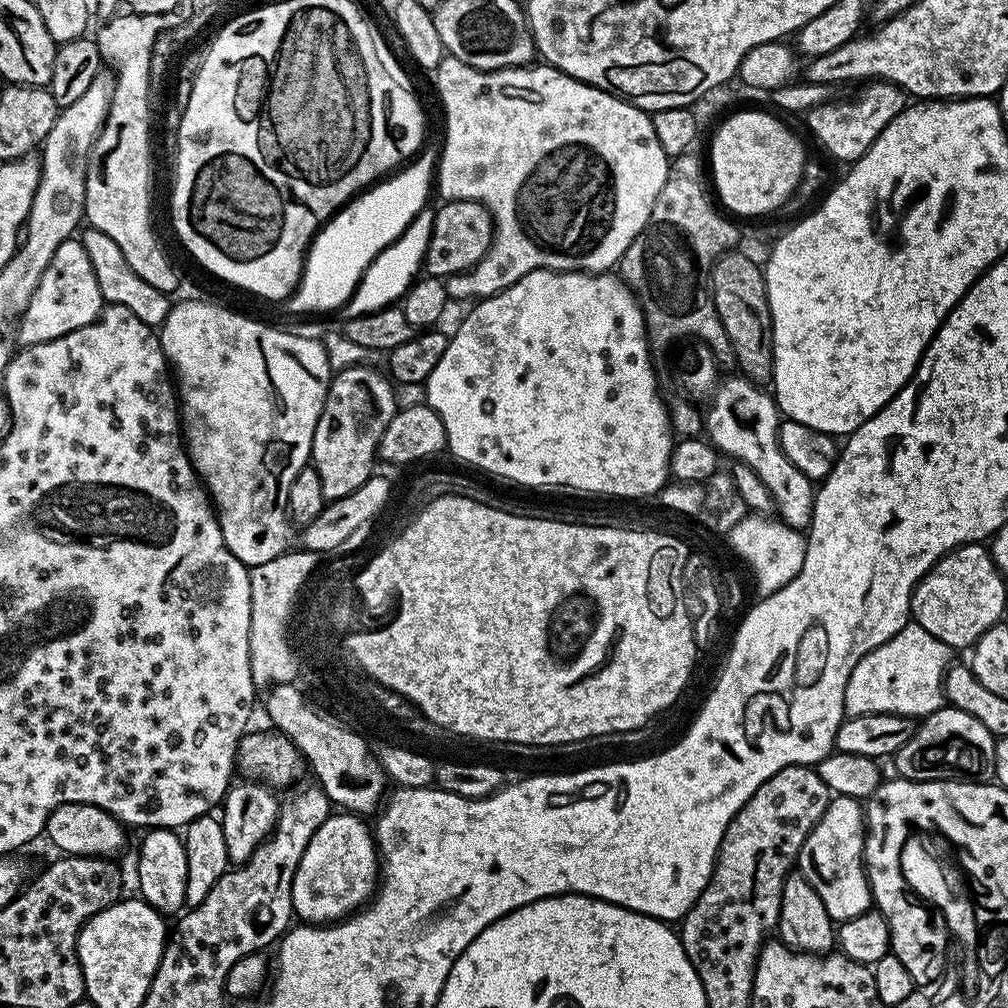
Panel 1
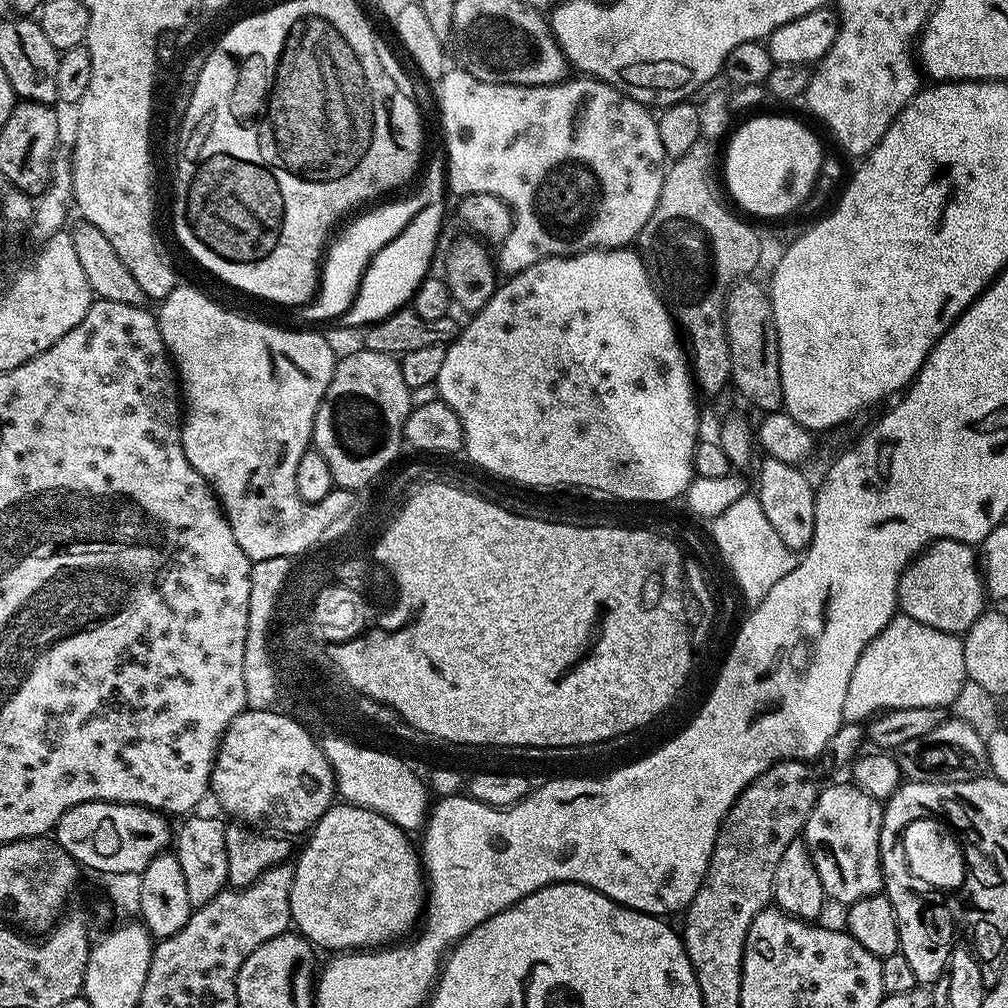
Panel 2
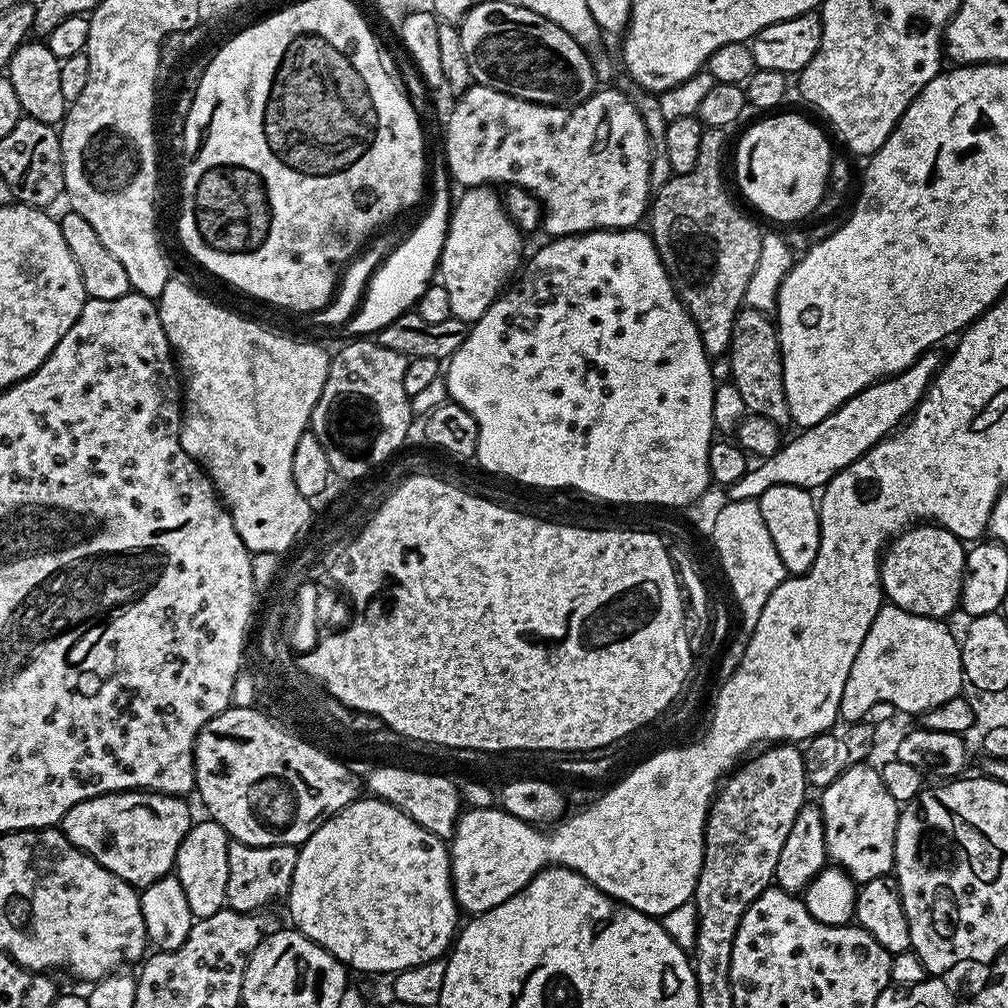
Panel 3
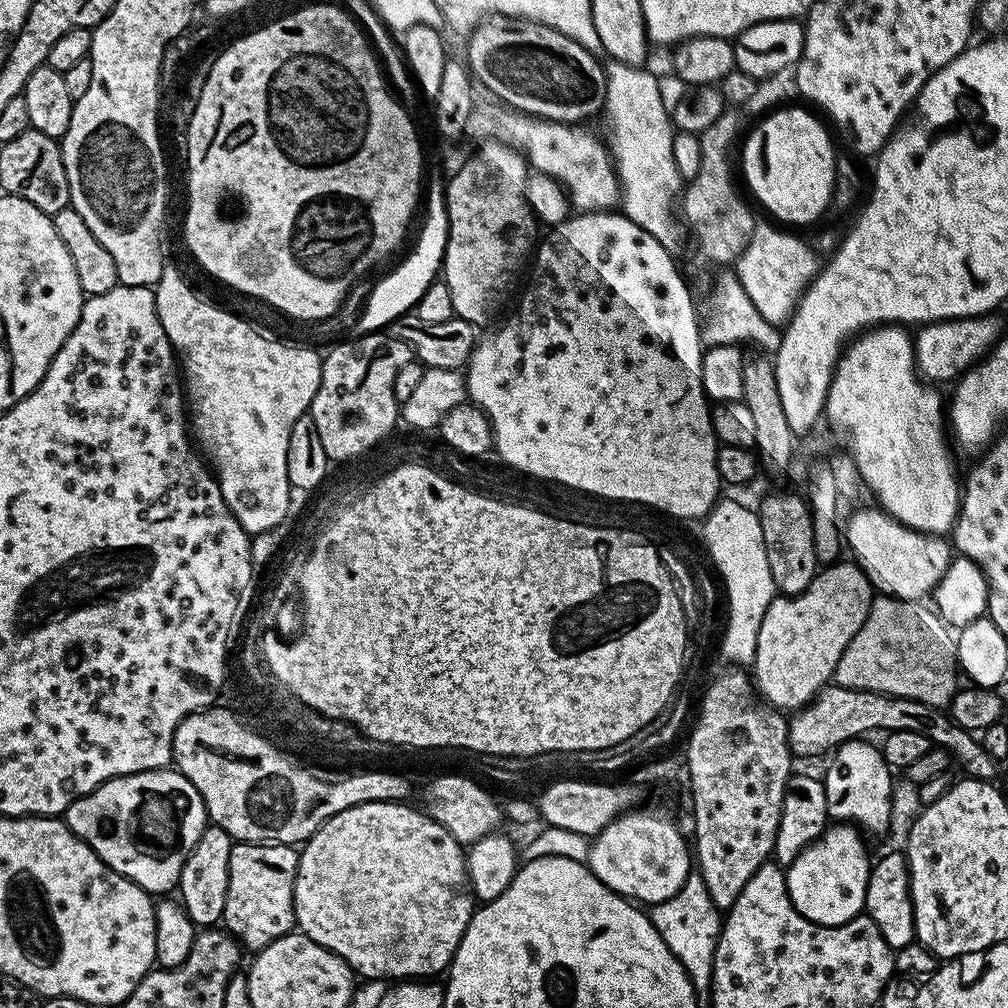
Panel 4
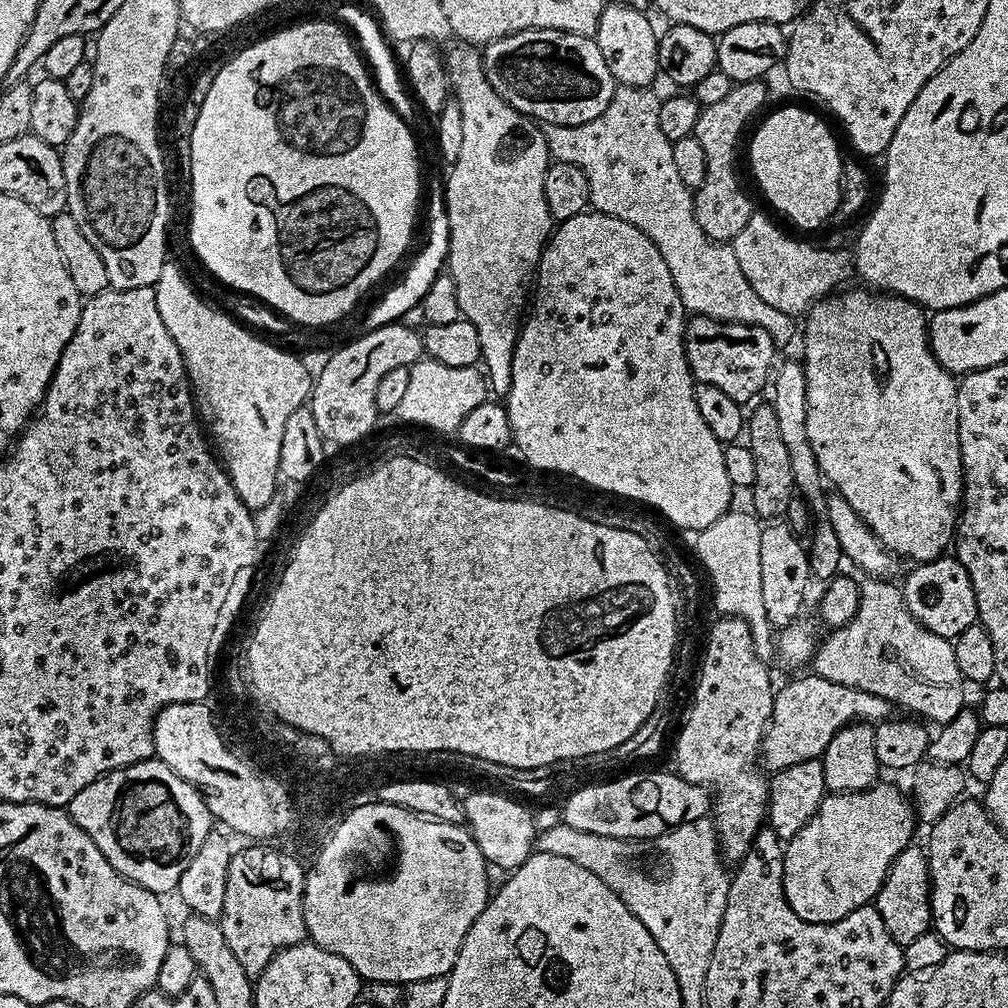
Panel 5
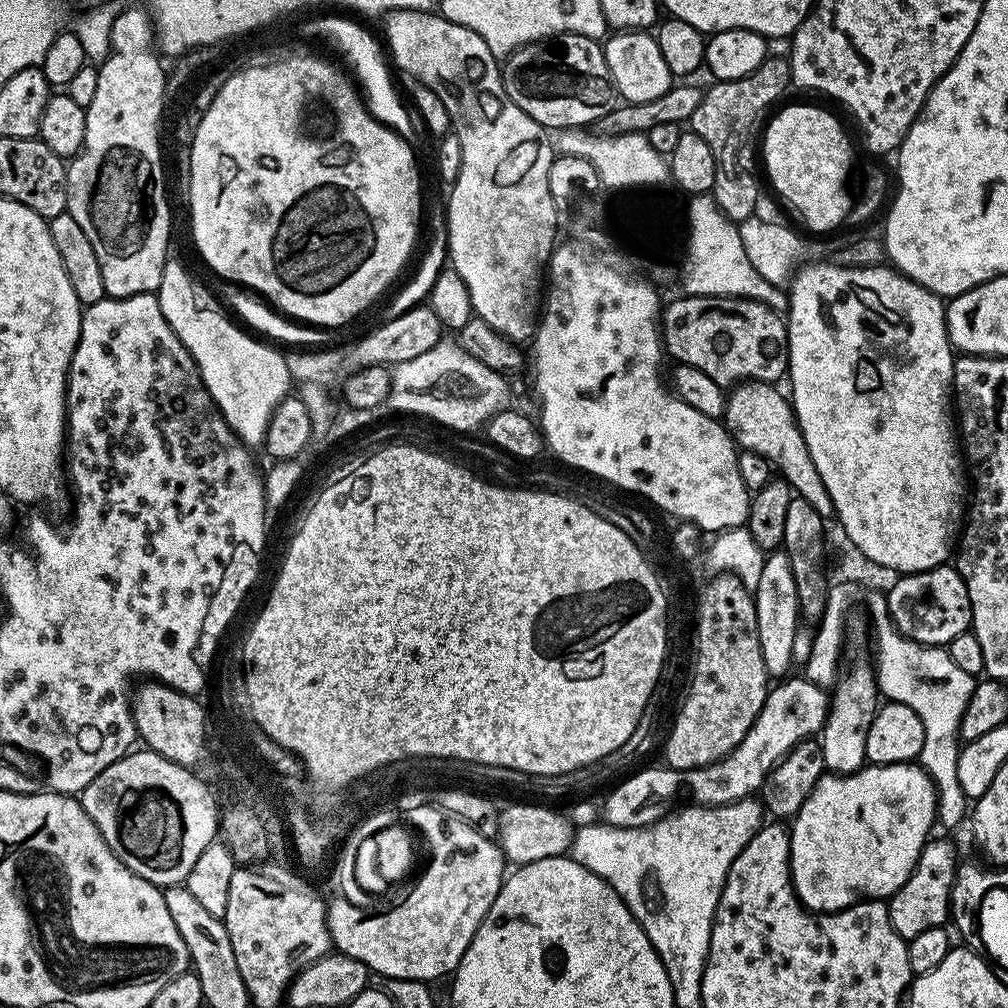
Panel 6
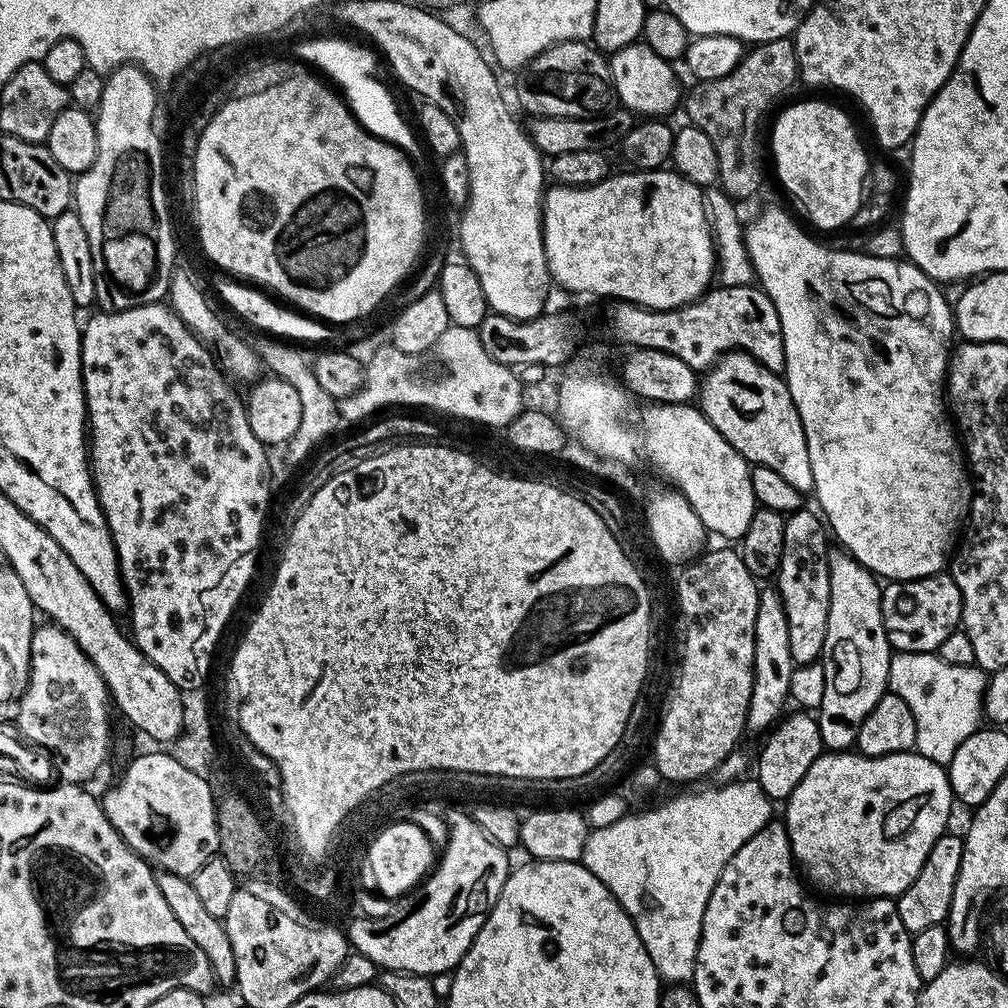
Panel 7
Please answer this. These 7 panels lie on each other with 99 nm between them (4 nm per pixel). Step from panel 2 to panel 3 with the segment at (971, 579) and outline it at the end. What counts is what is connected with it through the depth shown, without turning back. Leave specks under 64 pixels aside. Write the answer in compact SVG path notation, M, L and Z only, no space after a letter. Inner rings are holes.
M920 522L905 528L900 535L892 537L880 558L880 587L887 603L910 614L948 618L952 611L957 611L960 603L960 588L964 585L966 575L965 555L965 541L959 540L954 534L950 534L950 530L941 528L938 524Z

